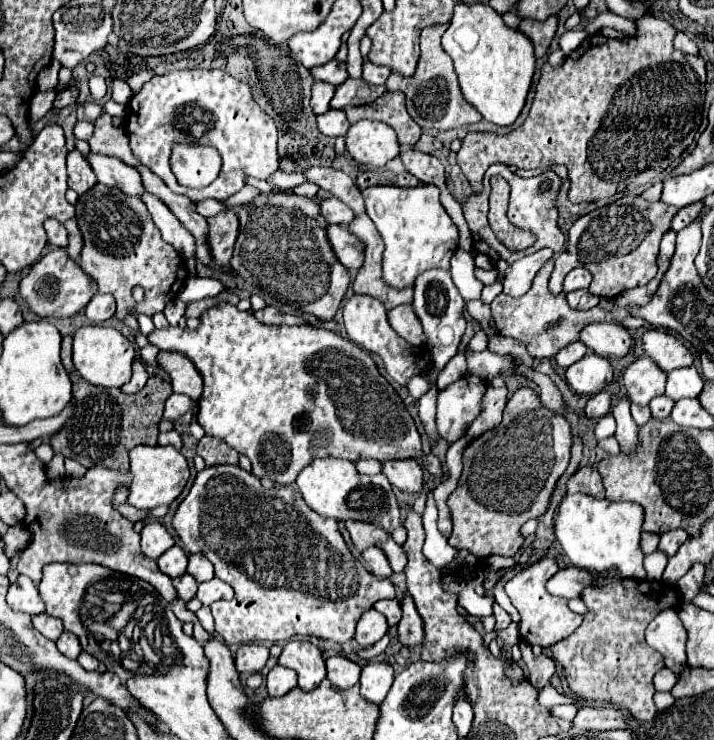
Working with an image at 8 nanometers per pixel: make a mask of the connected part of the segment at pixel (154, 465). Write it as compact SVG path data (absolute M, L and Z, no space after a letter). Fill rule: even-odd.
M139 445L129 451L129 457L131 457L131 473L133 473L133 481L129 487L129 505L137 509L153 509L159 505L171 505L183 493L191 473L187 459L175 447Z

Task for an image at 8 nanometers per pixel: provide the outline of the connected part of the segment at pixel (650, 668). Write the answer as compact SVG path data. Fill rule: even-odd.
M617 579L603 587L585 589L581 599L591 609L581 627L551 647L553 659L565 669L571 691L581 701L591 703L613 703L627 709L631 717L649 721L655 715L653 705L653 675L663 669L663 659L645 643L645 629L649 621L661 611L661 603L655 595L643 595L637 581Z

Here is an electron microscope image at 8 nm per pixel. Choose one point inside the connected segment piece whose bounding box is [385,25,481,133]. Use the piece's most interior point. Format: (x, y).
(434, 100)

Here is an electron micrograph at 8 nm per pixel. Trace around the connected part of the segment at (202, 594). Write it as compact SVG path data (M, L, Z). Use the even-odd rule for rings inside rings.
M211 579L211 581L205 581L205 583L199 583L199 591L197 591L197 599L203 603L203 605L211 605L219 599L233 599L233 589L231 585L223 583L221 579Z

